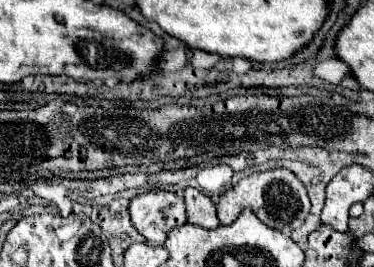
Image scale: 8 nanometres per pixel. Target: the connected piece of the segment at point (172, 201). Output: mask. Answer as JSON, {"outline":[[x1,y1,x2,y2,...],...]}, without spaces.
{"outline":[[147,191,129,203,133,227,153,243,163,245,173,227,187,223,183,197,171,191]]}

